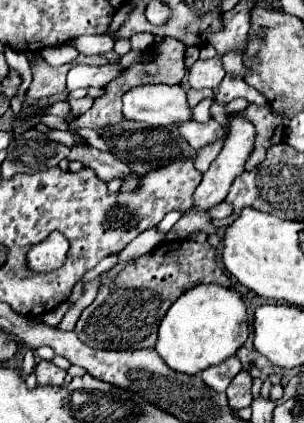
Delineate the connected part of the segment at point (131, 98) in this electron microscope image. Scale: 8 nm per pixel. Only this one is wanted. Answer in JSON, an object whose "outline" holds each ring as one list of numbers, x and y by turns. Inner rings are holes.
{"outline":[[144,84,124,94,124,116,150,126,170,126,190,120,192,108,180,86]]}

